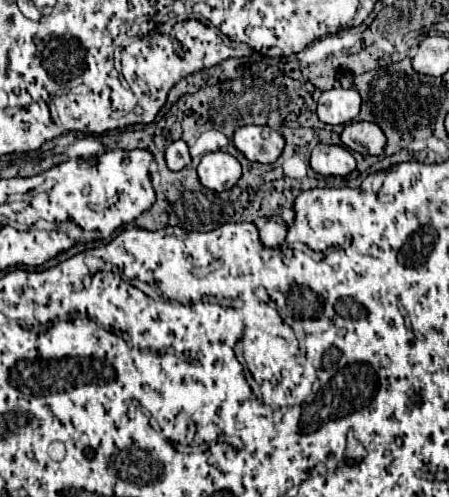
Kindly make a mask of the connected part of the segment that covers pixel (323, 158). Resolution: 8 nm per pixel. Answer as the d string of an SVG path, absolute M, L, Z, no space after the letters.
M316 145L312 151L312 157L310 157L310 167L324 177L328 177L328 175L346 177L356 169L356 159L344 147Z

